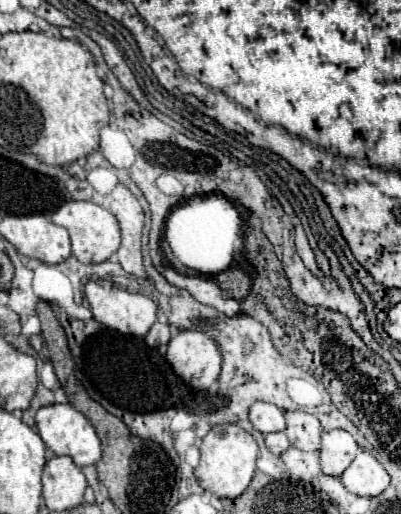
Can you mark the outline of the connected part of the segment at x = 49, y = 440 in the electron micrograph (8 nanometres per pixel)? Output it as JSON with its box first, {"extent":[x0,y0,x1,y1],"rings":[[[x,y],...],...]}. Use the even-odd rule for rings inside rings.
{"extent":[36,403,102,467],"rings":[[[70,403],[48,405],[48,407],[38,409],[38,413],[36,413],[36,427],[38,427],[38,435],[42,437],[42,441],[46,443],[46,447],[48,447],[54,455],[66,455],[66,457],[70,457],[78,467],[94,465],[94,463],[98,463],[100,457],[102,457],[102,447],[100,447],[98,435],[94,433],[94,427],[92,427],[90,421],[86,421],[86,417],[82,417],[82,413],[78,413]]]}

